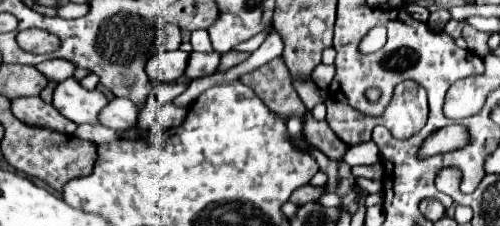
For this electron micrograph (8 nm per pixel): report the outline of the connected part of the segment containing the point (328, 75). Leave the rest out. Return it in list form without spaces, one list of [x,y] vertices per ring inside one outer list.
[[[319,64],[315,70],[313,70],[313,82],[323,86],[323,84],[329,84],[333,80],[333,74],[335,74],[335,68],[333,66],[325,66],[325,64]]]

